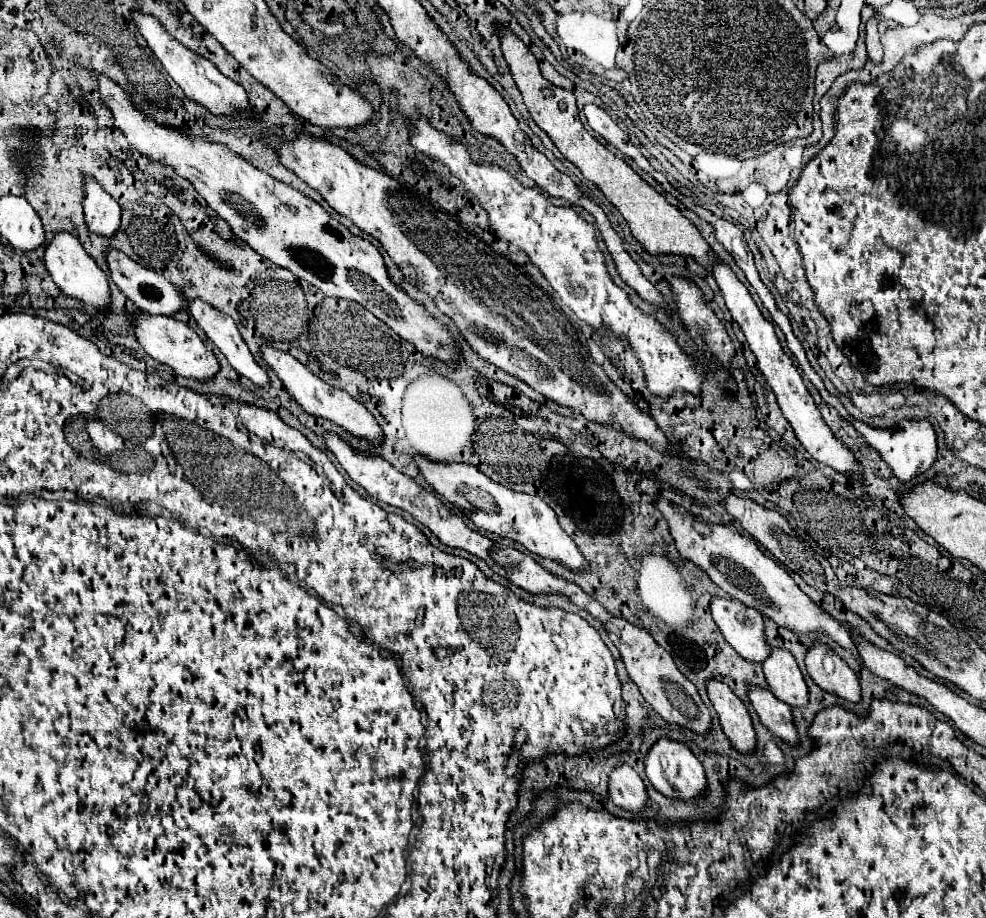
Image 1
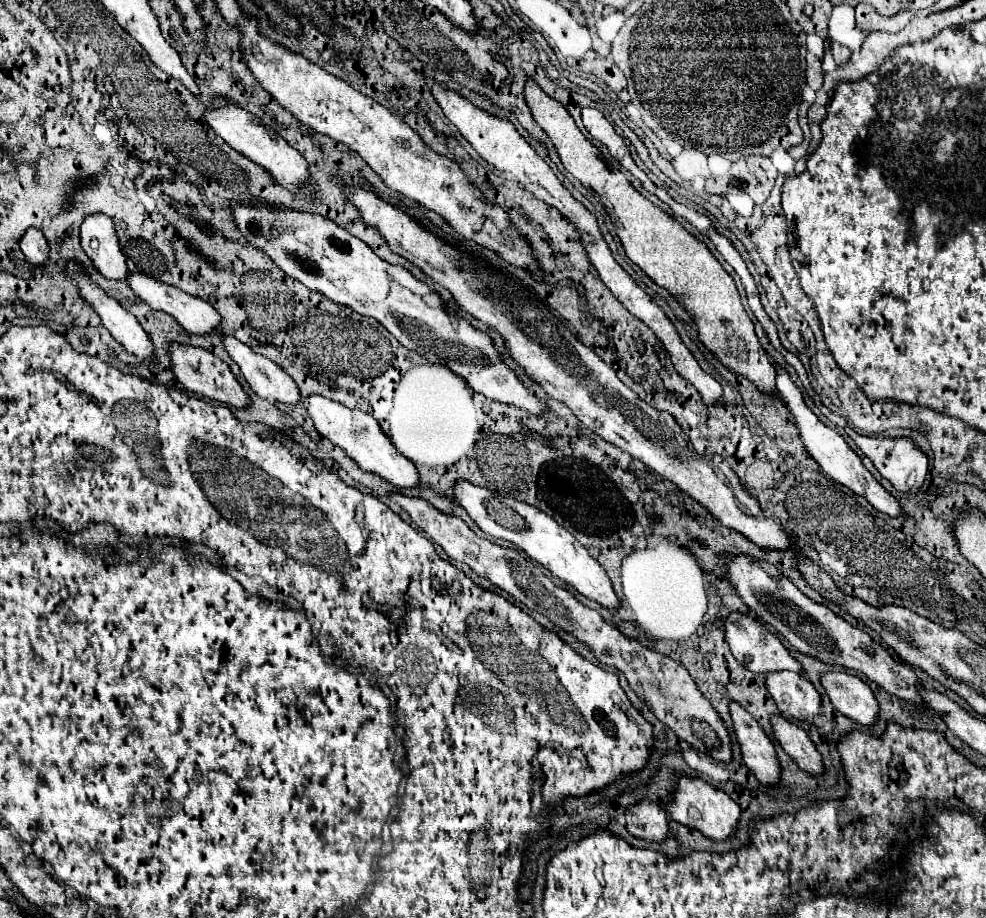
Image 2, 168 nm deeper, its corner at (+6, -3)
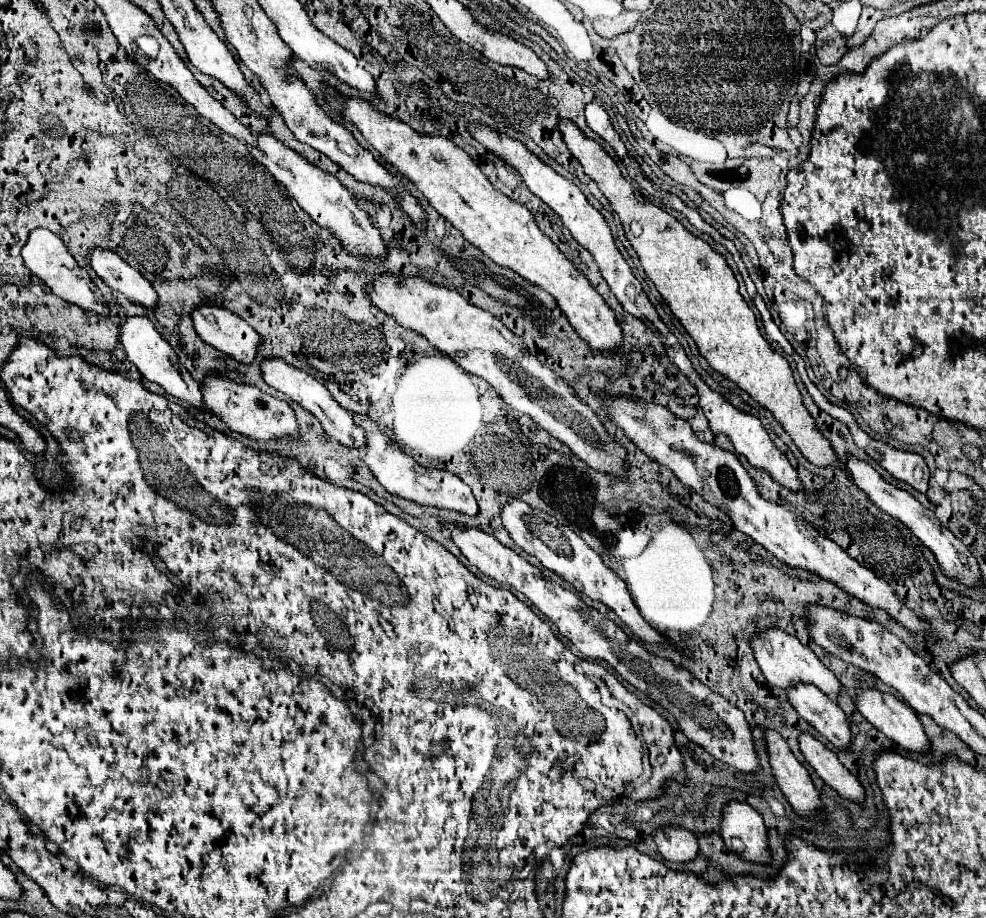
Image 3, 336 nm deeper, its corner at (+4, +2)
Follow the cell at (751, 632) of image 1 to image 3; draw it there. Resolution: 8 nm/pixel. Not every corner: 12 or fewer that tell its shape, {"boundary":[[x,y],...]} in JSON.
{"boundary":[[780,629],[750,639],[770,685],[810,683],[840,695],[838,677]]}

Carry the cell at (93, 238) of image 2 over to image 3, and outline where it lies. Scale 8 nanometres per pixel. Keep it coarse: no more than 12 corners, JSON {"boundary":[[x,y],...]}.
{"boundary":[[92,249],[90,265],[108,287],[154,311],[152,283],[116,253]]}

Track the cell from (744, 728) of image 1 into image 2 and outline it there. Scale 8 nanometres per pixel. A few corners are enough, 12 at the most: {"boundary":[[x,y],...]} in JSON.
{"boundary":[[738,702],[728,708],[744,764],[776,784],[772,740]]}

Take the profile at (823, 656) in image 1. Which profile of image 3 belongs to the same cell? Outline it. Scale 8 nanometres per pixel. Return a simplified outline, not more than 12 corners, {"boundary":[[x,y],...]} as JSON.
{"boundary":[[858,689],[856,707],[900,747],[932,743],[906,701]]}

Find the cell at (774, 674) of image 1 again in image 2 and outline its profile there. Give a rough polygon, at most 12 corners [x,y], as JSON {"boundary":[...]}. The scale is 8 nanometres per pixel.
{"boundary":[[766,674],[766,690],[786,716],[812,722],[820,694],[800,674]]}

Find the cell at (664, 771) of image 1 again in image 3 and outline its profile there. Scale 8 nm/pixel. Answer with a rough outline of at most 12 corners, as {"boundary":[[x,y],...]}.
{"boundary":[[748,803],[726,807],[720,831],[740,859],[770,865],[768,831]]}

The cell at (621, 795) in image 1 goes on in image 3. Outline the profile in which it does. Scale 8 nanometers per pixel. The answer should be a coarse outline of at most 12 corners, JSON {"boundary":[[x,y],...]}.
{"boundary":[[666,827],[654,841],[670,863],[698,855],[698,837]]}

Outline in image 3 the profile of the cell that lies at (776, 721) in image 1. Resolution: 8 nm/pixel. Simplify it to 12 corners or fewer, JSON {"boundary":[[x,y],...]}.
{"boundary":[[810,733],[800,749],[820,779],[858,805],[864,787],[834,751]]}

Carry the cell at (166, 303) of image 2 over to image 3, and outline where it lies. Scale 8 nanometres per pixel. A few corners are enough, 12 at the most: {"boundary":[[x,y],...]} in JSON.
{"boundary":[[194,309],[204,343],[240,363],[256,359],[262,337],[232,311]]}

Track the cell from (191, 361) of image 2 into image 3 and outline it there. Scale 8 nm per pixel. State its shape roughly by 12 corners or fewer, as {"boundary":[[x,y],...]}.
{"boundary":[[222,375],[202,395],[234,433],[298,437],[292,407]]}

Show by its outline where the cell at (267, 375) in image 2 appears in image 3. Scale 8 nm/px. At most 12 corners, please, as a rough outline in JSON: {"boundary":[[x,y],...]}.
{"boundary":[[262,361],[262,377],[310,411],[348,449],[366,447],[354,413],[326,385],[284,363]]}

